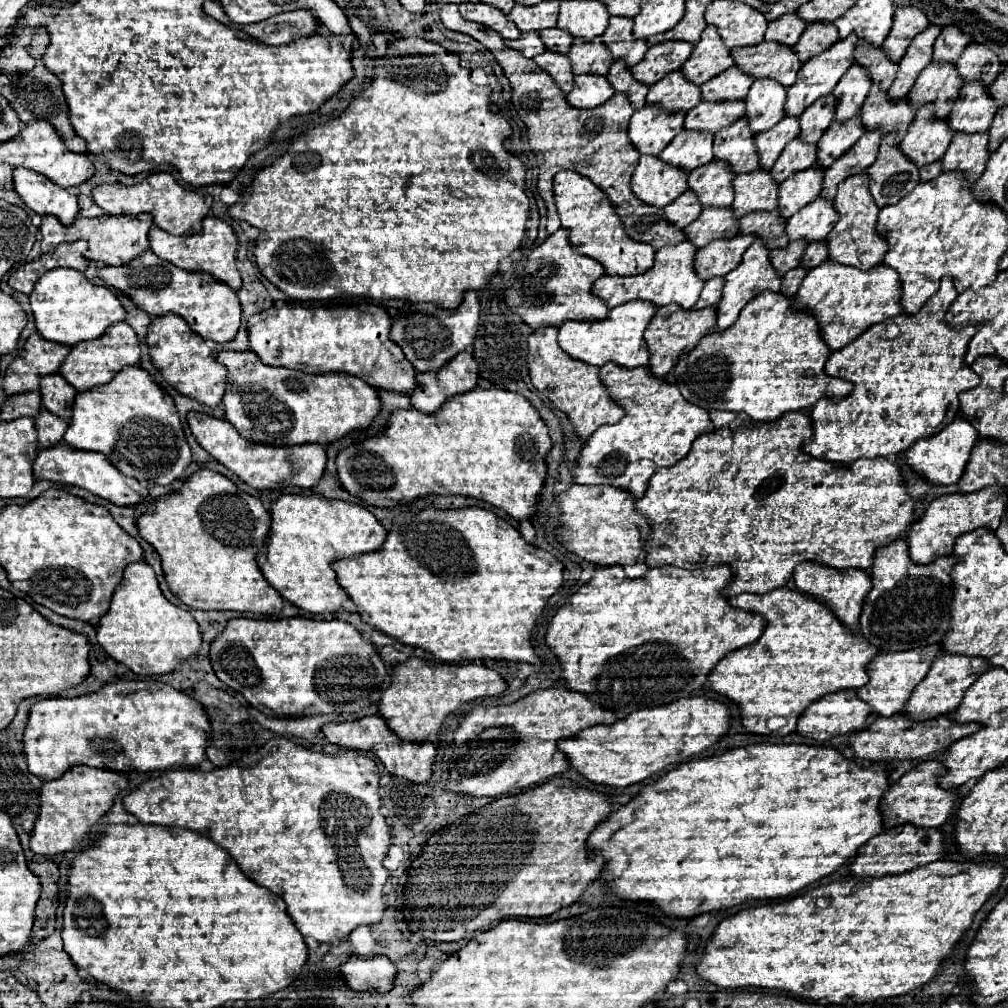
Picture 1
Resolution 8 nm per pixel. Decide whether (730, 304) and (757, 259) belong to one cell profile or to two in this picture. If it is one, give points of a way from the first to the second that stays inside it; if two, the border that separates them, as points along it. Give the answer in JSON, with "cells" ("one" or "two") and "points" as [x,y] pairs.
{"cells":"one","points":[[737,281]]}

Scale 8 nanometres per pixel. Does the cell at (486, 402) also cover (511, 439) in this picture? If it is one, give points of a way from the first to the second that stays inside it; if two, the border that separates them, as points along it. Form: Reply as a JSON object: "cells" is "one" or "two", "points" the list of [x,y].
{"cells":"one","points":[[498,419]]}

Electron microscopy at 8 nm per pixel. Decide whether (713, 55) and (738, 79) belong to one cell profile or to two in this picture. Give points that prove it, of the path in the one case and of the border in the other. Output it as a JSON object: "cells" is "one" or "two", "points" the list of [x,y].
{"cells":"two","points":[[701,86],[711,77],[720,75],[735,64]]}

